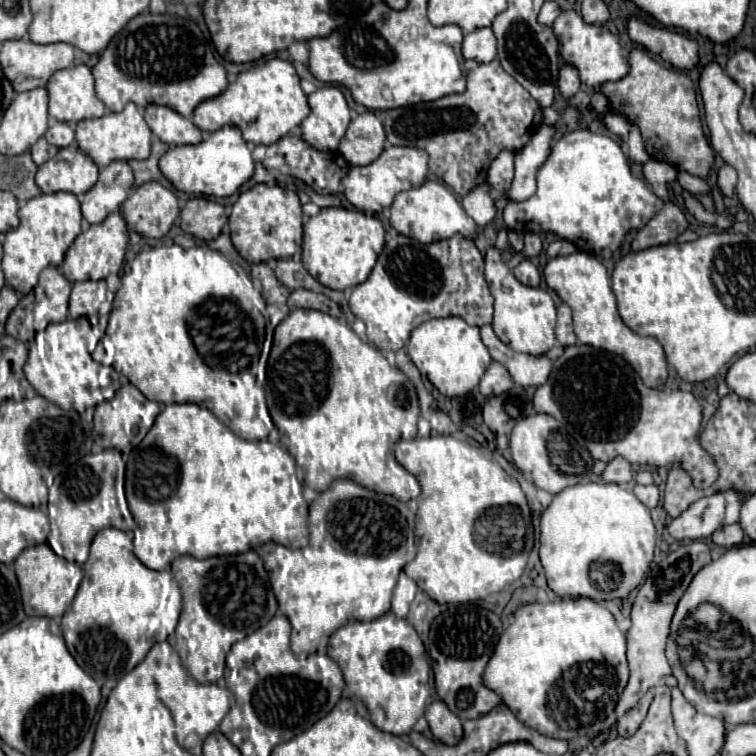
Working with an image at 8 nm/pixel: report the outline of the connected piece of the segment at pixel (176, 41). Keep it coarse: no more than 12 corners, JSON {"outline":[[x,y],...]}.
{"outline":[[135,16],[93,66],[119,112],[185,118],[229,86],[193,20]]}

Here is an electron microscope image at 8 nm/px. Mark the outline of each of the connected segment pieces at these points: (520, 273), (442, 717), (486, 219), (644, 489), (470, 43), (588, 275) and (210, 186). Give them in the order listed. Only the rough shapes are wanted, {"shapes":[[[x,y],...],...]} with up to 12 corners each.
{"shapes":[[[521,260],[513,270],[527,286],[539,286],[541,274],[531,260]],[[435,700],[425,712],[435,740],[453,746],[463,738],[461,720]],[[487,182],[463,200],[465,212],[481,226],[495,216],[495,200]],[[655,484],[633,488],[647,508],[659,506],[659,488]],[[491,28],[465,36],[463,58],[491,62],[497,42]],[[589,252],[551,258],[547,286],[581,344],[619,354],[651,388],[667,380],[655,338],[627,328],[607,268]],[[237,126],[159,160],[181,192],[223,198],[253,176]]]}

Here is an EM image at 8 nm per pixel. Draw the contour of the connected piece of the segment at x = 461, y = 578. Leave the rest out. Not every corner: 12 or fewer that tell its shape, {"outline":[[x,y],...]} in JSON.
{"outline":[[453,436],[399,440],[417,556],[391,600],[439,604],[521,578],[533,524],[515,478]]}

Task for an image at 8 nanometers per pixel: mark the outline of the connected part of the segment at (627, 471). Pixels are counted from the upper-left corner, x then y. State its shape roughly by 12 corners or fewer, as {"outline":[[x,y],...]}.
{"outline":[[623,456],[611,460],[603,482],[627,484],[633,478],[631,462]]}

